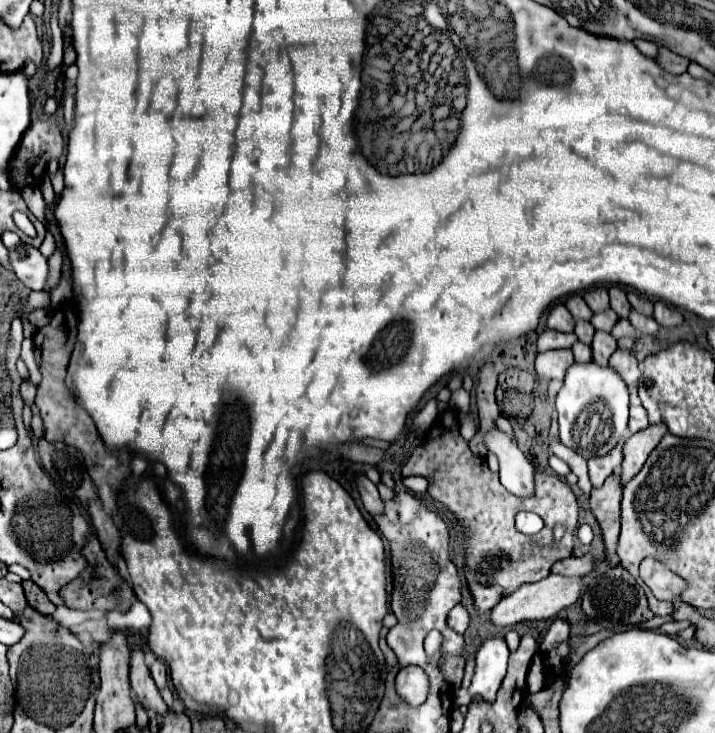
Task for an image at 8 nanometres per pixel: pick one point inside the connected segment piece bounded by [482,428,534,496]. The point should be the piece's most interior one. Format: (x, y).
(516, 472)

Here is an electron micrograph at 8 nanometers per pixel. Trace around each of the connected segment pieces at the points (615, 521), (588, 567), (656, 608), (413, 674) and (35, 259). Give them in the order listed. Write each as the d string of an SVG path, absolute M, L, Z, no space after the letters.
M618 472L608 476L606 482L600 488L592 488L590 508L592 508L592 514L596 516L596 520L602 526L608 556L614 556L616 544L618 544L620 500L622 500L622 482L620 482Z
M584 554L582 558L564 558L560 562L556 562L556 566L552 566L552 572L562 574L562 576L586 576L594 570L594 554Z
M644 588L644 590L646 590L646 598L648 598L648 602L650 602L650 610L652 610L656 616L668 616L668 614L672 614L672 602L660 602L660 600L656 600L656 598L650 594L648 588Z
M418 666L400 668L396 676L396 692L408 706L420 706L428 698L428 676Z
M20 244L18 248L10 250L10 262L16 276L22 280L24 286L30 290L44 290L48 282L48 260L40 254L38 248Z

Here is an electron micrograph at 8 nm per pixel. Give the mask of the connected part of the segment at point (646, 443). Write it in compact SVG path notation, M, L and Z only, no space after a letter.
M652 424L636 434L632 434L624 444L624 462L622 462L622 482L634 478L634 474L644 466L650 452L660 444L668 428L664 424Z

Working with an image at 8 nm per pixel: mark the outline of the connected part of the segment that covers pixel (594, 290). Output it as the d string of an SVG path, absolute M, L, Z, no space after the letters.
M592 286L582 294L582 298L588 302L592 312L600 312L600 310L606 310L610 306L608 304L608 288L606 286Z

